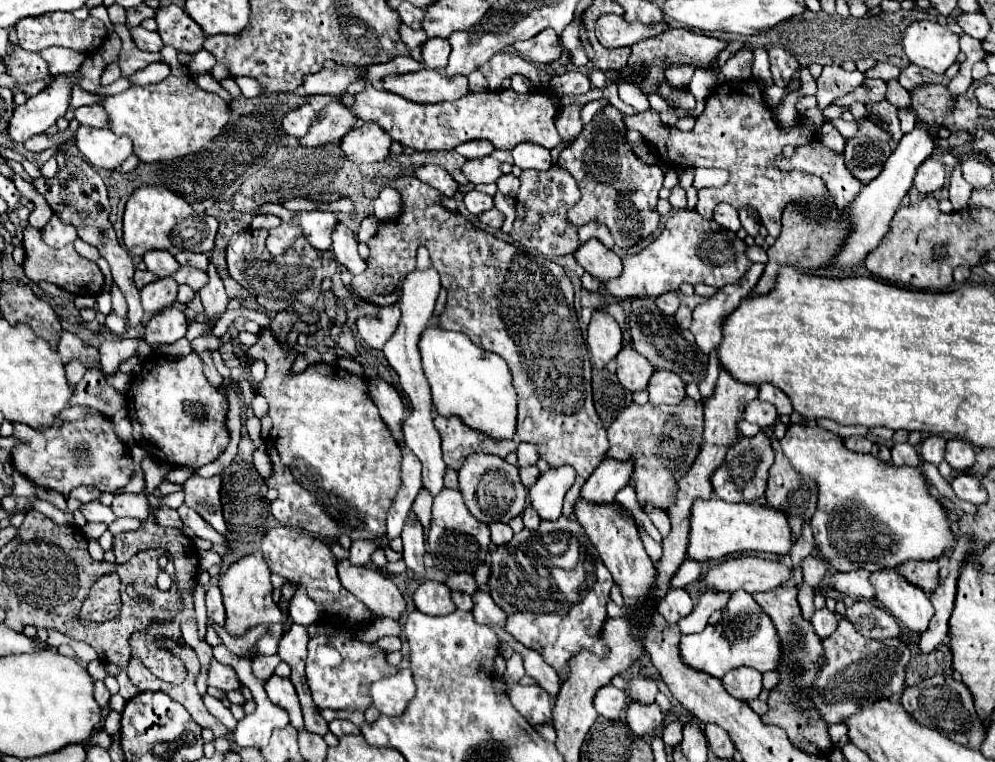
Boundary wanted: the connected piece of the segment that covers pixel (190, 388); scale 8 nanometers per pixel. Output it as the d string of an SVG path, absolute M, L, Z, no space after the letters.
M190 353L184 359L168 359L164 355L152 355L142 363L140 373L132 379L128 393L128 411L132 421L132 435L138 445L142 445L150 457L158 461L166 461L170 465L188 465L202 467L212 463L218 455L222 455L230 443L228 431L228 399L214 387L204 371L204 363L196 353Z

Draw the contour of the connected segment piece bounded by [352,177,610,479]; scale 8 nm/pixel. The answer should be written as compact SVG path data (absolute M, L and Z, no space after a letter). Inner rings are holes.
M398 177L392 181L392 187L402 193L404 211L398 219L380 223L376 237L368 241L368 269L352 279L358 295L374 305L394 305L398 299L382 299L382 295L400 291L400 283L404 281L406 273L410 273L416 265L416 249L426 245L430 249L434 267L442 275L442 287L448 289L448 301L444 313L440 315L440 325L444 329L466 333L474 345L500 355L510 367L512 387L518 395L518 439L536 445L540 457L546 459L550 467L570 465L576 469L576 475L588 479L606 457L610 445L606 429L594 409L592 361L574 313L574 289L564 269L550 259L532 255L490 233L478 231L462 215L454 215L442 207L440 193L432 187L426 187L416 177Z

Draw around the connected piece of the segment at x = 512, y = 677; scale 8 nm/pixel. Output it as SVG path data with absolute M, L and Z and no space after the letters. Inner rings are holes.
M514 653L514 655L508 659L508 665L506 665L506 673L504 673L504 681L506 681L508 685L514 685L514 683L518 683L522 677L524 677L522 655L520 655L520 653Z

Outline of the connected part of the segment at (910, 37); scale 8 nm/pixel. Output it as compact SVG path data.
M928 19L914 21L906 29L902 47L914 65L926 67L934 73L944 73L952 63L956 63L960 53L958 35L938 21Z

